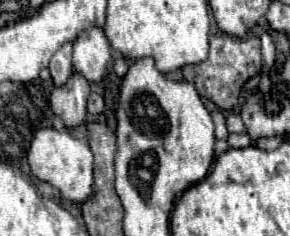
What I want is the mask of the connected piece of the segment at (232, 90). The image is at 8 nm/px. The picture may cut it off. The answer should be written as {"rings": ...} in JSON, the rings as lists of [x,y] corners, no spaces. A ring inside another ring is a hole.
{"rings":[[[212,35],[210,37],[210,55],[206,61],[198,65],[188,65],[182,69],[184,81],[190,81],[196,85],[198,93],[202,97],[208,97],[212,103],[216,103],[222,109],[232,109],[238,103],[242,85],[258,75],[262,69],[262,53],[260,53],[260,39],[258,37],[232,37],[232,35]]]}

